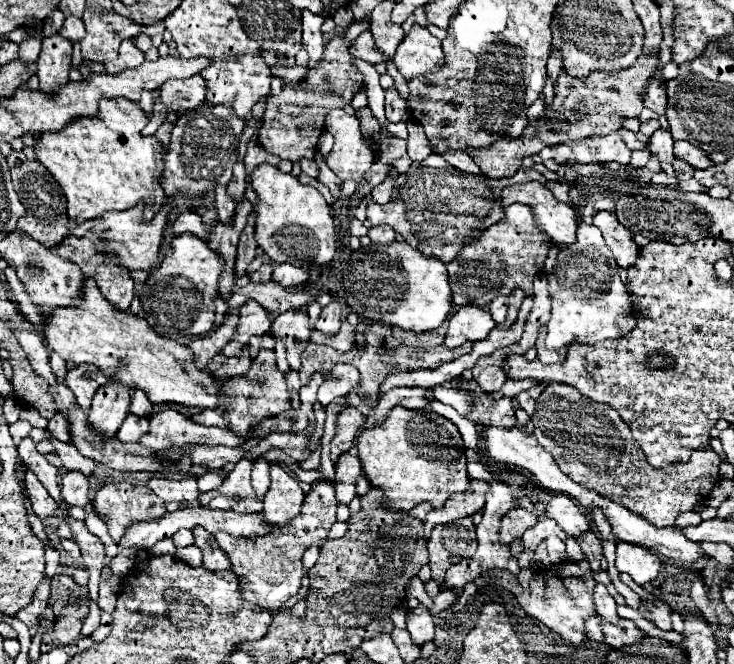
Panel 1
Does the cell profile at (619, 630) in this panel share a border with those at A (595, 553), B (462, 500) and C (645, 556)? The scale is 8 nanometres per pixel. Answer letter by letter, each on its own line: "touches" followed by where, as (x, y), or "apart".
A: apart
B: apart
C: apart

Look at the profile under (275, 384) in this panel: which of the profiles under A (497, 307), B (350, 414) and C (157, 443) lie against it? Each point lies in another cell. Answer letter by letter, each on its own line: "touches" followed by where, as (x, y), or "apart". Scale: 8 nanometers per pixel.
A: apart
B: apart
C: touches (216, 426)

